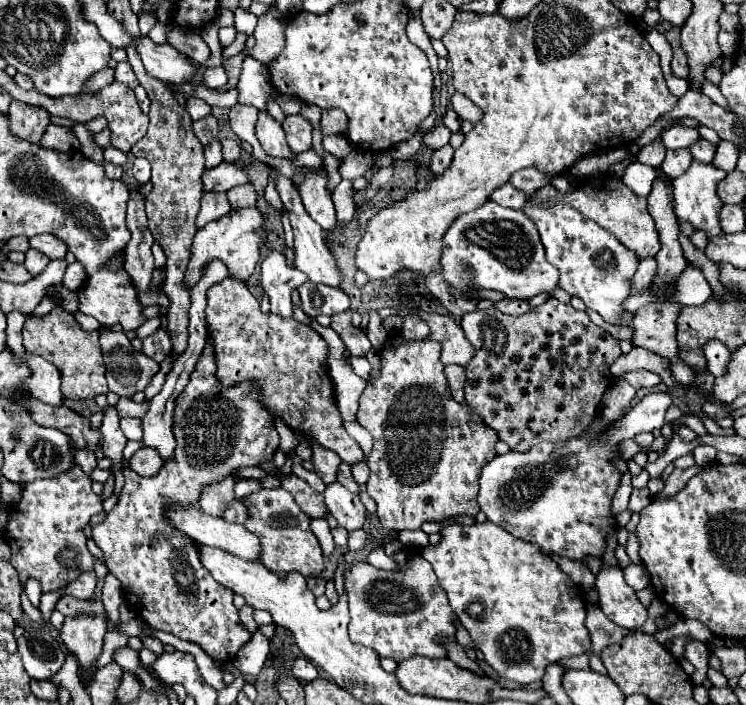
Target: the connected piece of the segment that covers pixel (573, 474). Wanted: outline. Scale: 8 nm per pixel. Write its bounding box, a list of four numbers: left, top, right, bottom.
[478,391,672,561]

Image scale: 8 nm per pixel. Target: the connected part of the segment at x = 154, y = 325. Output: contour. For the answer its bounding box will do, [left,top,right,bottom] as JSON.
[136,316,161,339]

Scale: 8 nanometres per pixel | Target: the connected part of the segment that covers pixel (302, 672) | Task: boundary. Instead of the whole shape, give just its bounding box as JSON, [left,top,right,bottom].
[292,657,318,683]

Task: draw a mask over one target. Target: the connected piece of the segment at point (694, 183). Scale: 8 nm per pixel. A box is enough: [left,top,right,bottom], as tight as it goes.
[672,161,726,241]

